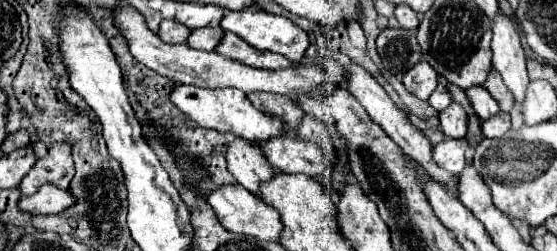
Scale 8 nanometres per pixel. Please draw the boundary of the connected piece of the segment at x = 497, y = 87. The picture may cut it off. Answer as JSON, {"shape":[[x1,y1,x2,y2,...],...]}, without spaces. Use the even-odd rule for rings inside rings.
{"shape":[[491,70,489,76,487,76,487,82,485,82,485,88,493,94,493,98,497,100,499,108,503,112,511,112,513,110,513,104,515,104,515,98,511,98,511,92,507,90,505,82,501,80,501,74,497,70]]}

